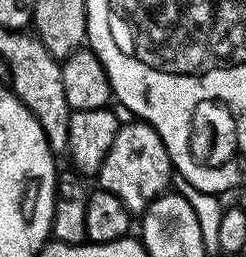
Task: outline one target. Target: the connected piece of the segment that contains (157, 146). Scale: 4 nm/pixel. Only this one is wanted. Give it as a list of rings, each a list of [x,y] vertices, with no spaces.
[[[137,119],[123,124],[112,142],[112,151],[108,151],[108,159],[104,159],[96,174],[96,181],[101,188],[116,195],[124,203],[124,207],[128,207],[131,215],[145,213],[146,208],[172,185],[170,156],[158,132],[145,121]]]

